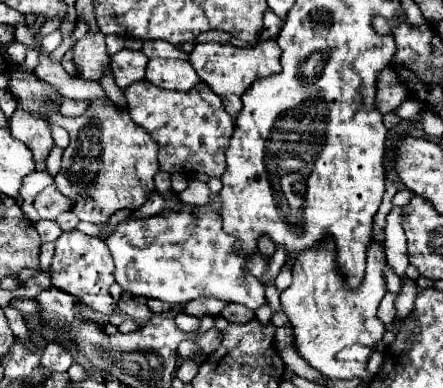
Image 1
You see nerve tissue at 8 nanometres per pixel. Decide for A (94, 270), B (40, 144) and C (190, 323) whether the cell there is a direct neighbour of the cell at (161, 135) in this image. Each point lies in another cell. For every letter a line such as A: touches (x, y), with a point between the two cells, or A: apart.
A: apart
B: apart
C: apart

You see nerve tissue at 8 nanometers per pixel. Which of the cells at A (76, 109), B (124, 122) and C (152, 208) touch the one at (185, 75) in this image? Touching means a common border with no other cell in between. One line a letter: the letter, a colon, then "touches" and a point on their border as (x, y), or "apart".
A: apart
B: apart
C: apart

